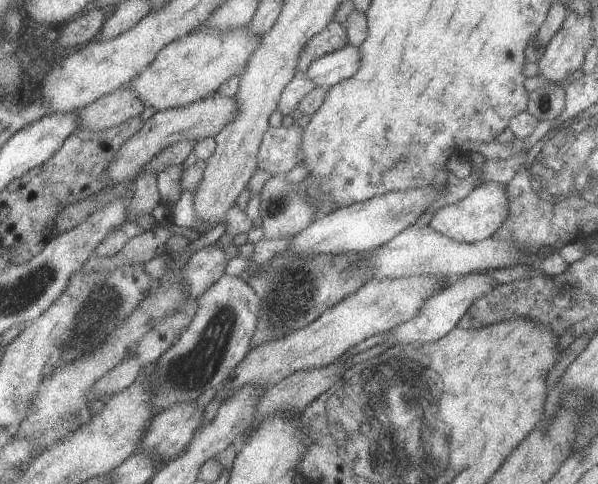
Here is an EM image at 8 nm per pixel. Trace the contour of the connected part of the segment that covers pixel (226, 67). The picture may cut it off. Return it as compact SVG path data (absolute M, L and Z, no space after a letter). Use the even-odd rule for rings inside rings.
M249 25L225 33L195 30L164 47L155 63L145 73L135 77L128 87L133 87L133 91L137 91L145 105L157 112L191 105L213 96L227 80L240 78L249 67L251 55L261 47L261 41L263 35L255 35Z

